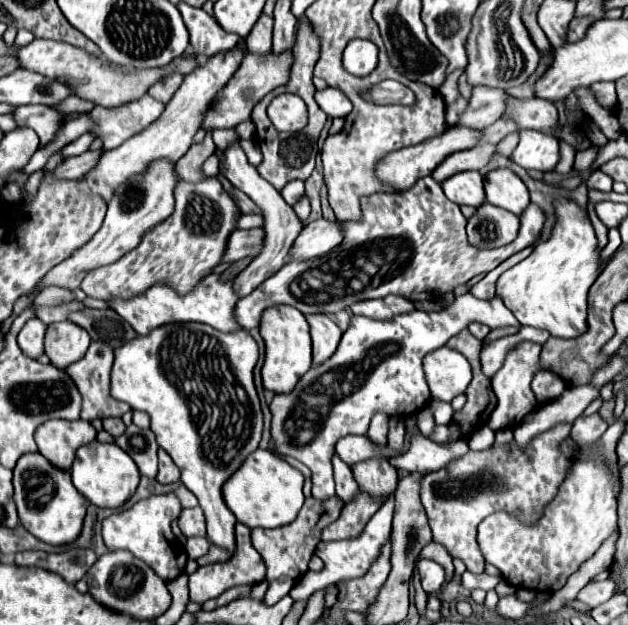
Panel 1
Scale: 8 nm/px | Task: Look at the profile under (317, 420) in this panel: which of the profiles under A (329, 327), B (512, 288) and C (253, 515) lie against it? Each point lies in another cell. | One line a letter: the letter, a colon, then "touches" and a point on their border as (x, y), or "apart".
A: touches (332, 354)
B: touches (508, 309)
C: touches (276, 453)

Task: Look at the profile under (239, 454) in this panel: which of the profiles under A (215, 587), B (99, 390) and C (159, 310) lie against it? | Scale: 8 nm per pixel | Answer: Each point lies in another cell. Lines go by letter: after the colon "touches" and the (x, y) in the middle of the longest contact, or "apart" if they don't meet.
A: touches (234, 538)
B: touches (109, 384)
C: touches (190, 322)

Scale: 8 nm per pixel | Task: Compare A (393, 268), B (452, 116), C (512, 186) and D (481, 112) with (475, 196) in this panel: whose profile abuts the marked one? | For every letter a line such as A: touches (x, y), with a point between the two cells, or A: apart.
A: touches (447, 196)
B: apart
C: touches (484, 189)
D: apart

